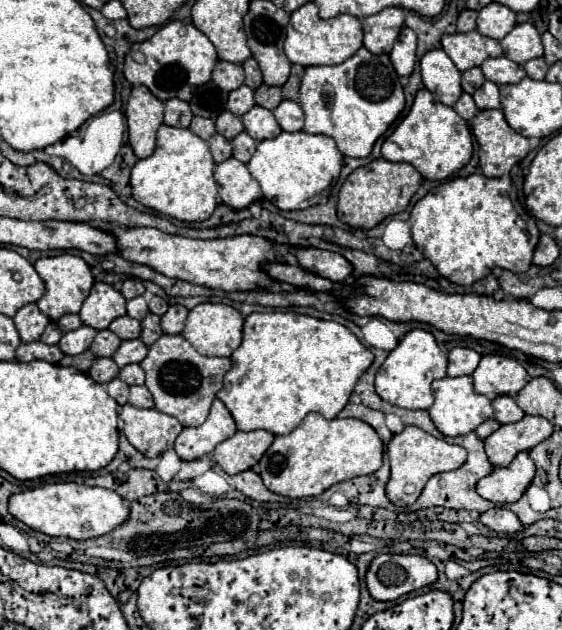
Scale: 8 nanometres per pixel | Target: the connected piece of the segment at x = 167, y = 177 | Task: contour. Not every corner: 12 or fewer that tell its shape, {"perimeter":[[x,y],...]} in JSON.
{"perimeter":[[162,124],[132,196],[170,218],[218,206],[208,144]]}

